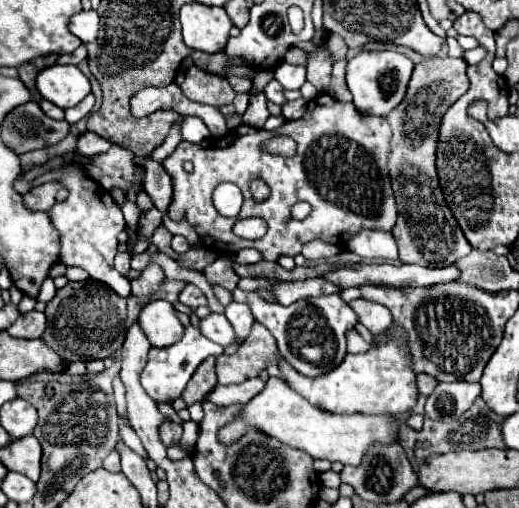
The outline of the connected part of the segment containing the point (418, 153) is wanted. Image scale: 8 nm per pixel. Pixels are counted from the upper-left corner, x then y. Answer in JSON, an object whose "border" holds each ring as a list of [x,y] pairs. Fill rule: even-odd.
{"border":[[[430,57],[420,61],[414,67],[404,101],[388,115],[388,123],[392,125],[394,133],[388,165],[398,205],[398,223],[392,229],[392,235],[398,243],[402,263],[448,267],[472,251],[446,205],[436,173],[440,121],[446,109],[450,109],[468,91],[466,69],[468,63],[464,59]]]}

